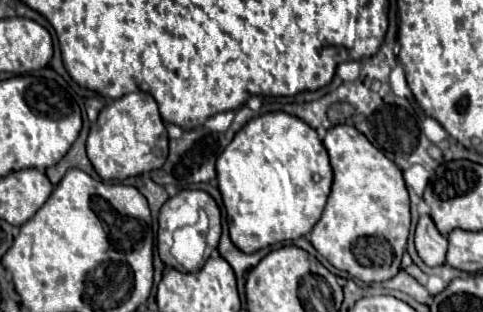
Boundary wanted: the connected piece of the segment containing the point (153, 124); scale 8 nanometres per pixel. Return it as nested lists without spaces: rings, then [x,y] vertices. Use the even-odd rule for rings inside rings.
[[[134,91],[104,107],[98,115],[98,121],[90,127],[86,153],[96,173],[104,181],[122,181],[144,171],[160,169],[168,157],[168,133],[152,95],[144,91]]]

